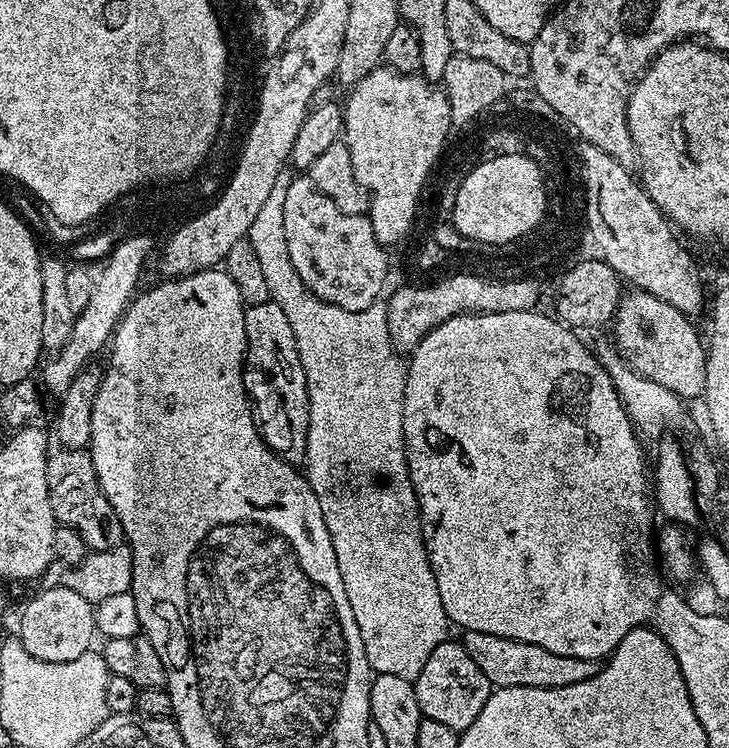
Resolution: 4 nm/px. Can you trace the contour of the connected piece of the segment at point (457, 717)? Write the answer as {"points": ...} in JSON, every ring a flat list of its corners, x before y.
{"points":[[445,638,438,646,434,646,434,654,426,658,426,666,415,678,416,697,421,717,425,720,442,722,442,726,450,726,456,732,464,732,478,718,482,706,486,706,486,698,494,690,492,683,478,670,478,665,466,654,463,643]]}

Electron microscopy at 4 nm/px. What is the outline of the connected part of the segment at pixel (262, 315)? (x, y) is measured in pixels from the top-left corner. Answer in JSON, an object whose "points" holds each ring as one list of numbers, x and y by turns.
{"points":[[272,300,249,303,244,309,244,329,248,350,244,358,244,391,252,405,252,417,264,445,286,463,300,466,306,460,310,398,302,358,294,342,294,330,286,322,286,314]]}

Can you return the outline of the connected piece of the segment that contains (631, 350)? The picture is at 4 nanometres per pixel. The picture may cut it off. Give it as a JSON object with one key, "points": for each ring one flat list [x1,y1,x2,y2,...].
{"points":[[632,290,621,295,620,305,610,325,610,331,616,335,615,351,628,367,632,368,640,376,645,376,650,382,658,382,658,386,666,386,676,396,691,402,692,399,703,397,706,386,706,370,708,353,705,341,700,340,696,328,691,319,684,313,674,310,670,302,662,302,662,298,654,298,654,294]]}

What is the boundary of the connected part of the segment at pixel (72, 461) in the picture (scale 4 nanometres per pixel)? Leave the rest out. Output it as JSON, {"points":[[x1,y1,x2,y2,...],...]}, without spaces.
{"points":[[82,448,53,451,46,466,46,486,50,490,50,510,54,510,57,525,76,530,88,550,106,551,122,544,124,531,118,522,118,514,114,514,114,506,110,506,106,494,100,488,91,451]]}

